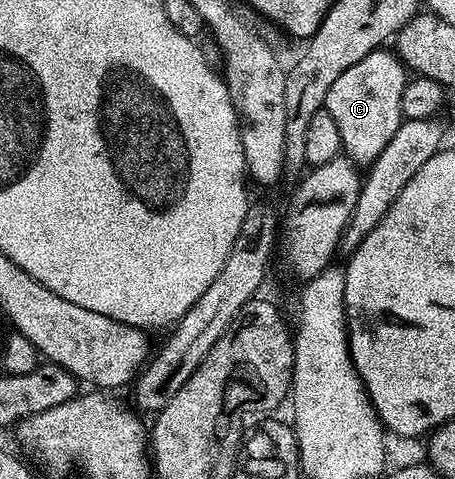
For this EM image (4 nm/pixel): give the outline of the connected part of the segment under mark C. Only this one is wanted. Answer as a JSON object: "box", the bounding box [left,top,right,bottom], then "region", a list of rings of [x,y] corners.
{"box":[324,49,408,165],"region":[[[379,49],[368,53],[352,69],[344,69],[336,81],[332,81],[332,89],[328,89],[328,97],[324,110],[336,121],[336,129],[340,129],[340,141],[342,142],[342,151],[346,158],[351,159],[356,165],[369,165],[384,153],[384,145],[392,141],[392,136],[396,134],[396,129],[400,129],[403,123],[402,118],[402,98],[404,89],[408,82],[408,68],[397,54],[390,49]]]}

